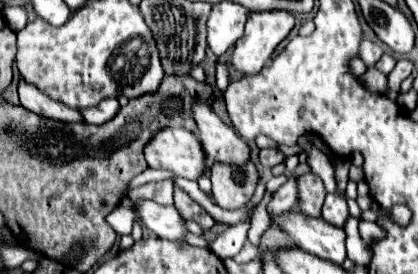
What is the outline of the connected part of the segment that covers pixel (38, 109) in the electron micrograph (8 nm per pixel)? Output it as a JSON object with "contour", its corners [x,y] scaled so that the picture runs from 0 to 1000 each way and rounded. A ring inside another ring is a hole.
{"contour":[[[53,288],[43,310],[43,339],[48,339],[53,391],[96,427],[115,427],[115,434],[134,434],[153,449],[201,449],[201,427],[191,405],[172,405],[172,391],[153,391],[153,376],[134,376],[115,361],[115,347],[105,347],[91,318],[77,318],[72,303],[57,303]]]}

